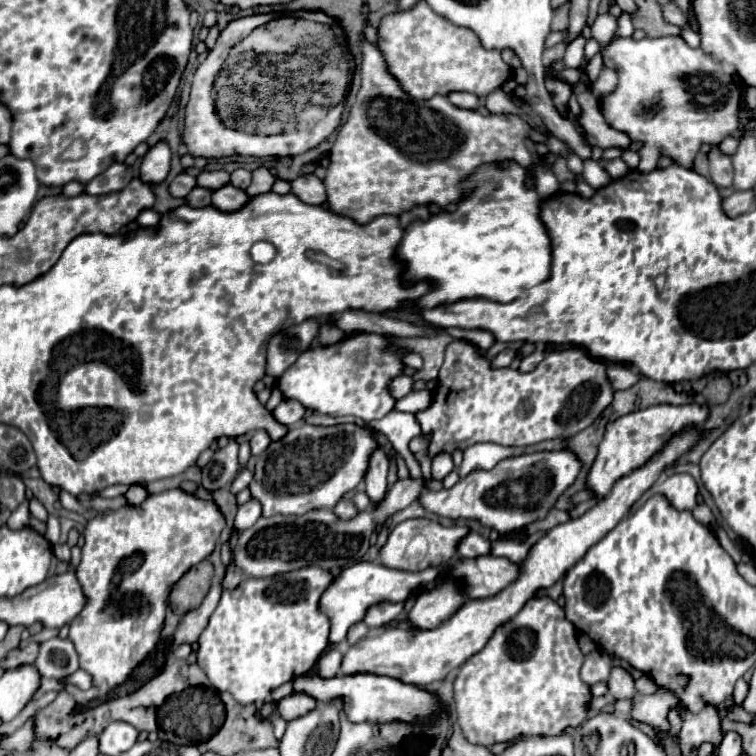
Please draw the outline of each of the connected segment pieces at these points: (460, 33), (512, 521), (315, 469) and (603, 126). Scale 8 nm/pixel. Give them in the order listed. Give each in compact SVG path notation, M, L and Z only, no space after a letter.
M419 1L407 11L385 15L377 27L377 49L387 63L387 71L413 99L431 99L433 95L449 95L453 91L469 91L477 97L487 97L491 91L499 89L507 79L513 77L511 67L501 59L499 51L485 49L471 29L453 25L449 19L437 15L425 1Z
M533 451L533 453L521 453L509 459L503 459L497 463L491 471L473 471L459 483L455 483L451 489L441 489L441 491L431 491L425 489L419 497L421 505L441 517L449 519L475 519L481 525L489 529L497 529L501 535L519 531L527 527L529 523L543 519L547 511L555 505L557 497L575 481L577 473L581 469L581 461L571 453L571 451Z
M299 425L293 427L283 439L273 441L269 449L257 457L255 477L249 485L253 499L257 499L263 507L263 515L303 515L313 509L331 509L341 499L341 495L353 491L357 483L365 477L369 455L379 447L369 429L357 425L333 425L333 427L315 427L315 425Z
M581 81L575 83L575 97L579 101L581 113L577 117L577 123L583 127L585 135L585 143L589 143L591 147L597 145L601 149L609 149L609 147L621 147L627 149L629 147L629 137L621 131L611 129L603 115L599 113L599 101L595 99L595 95L591 93L589 87L585 87Z

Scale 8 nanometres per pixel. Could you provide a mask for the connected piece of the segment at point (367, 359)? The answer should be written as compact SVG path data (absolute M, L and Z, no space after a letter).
M361 333L345 337L343 341L327 347L315 347L299 355L299 359L277 379L277 387L283 399L295 399L303 407L329 413L329 415L355 415L367 423L385 417L395 399L387 385L403 369L399 353L405 349L389 347L389 341L375 333Z

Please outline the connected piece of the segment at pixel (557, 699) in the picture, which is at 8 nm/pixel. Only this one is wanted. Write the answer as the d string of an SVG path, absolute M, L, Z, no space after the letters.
M533 597L505 625L501 625L487 645L465 661L455 677L455 711L459 727L473 745L495 745L515 741L525 735L563 735L567 727L585 721L591 687L579 677L583 653L577 645L577 631L565 619L563 609L549 597Z

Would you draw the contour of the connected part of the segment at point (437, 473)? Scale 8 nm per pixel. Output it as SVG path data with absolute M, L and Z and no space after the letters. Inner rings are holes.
M437 453L433 457L433 477L437 481L441 481L451 469L453 469L453 461L451 461L449 453Z

